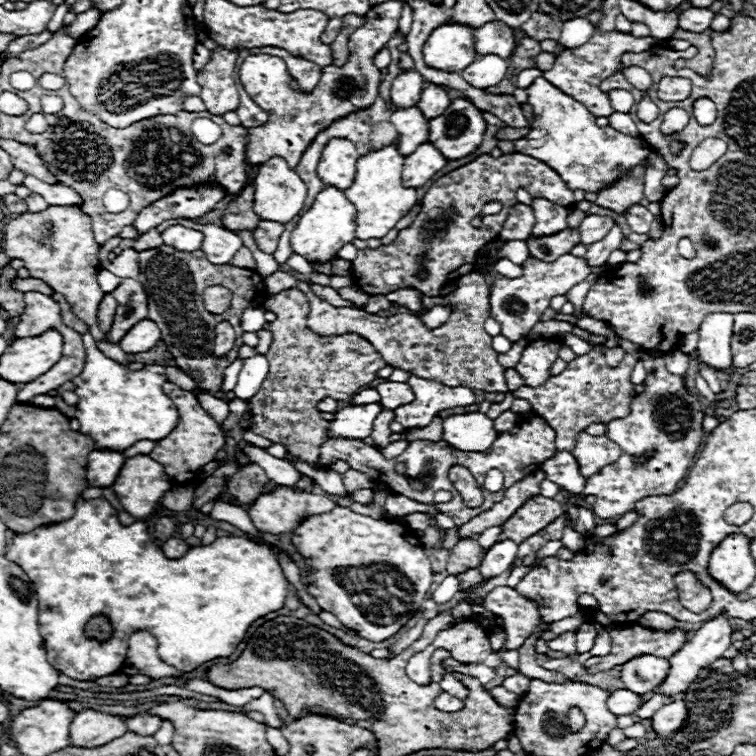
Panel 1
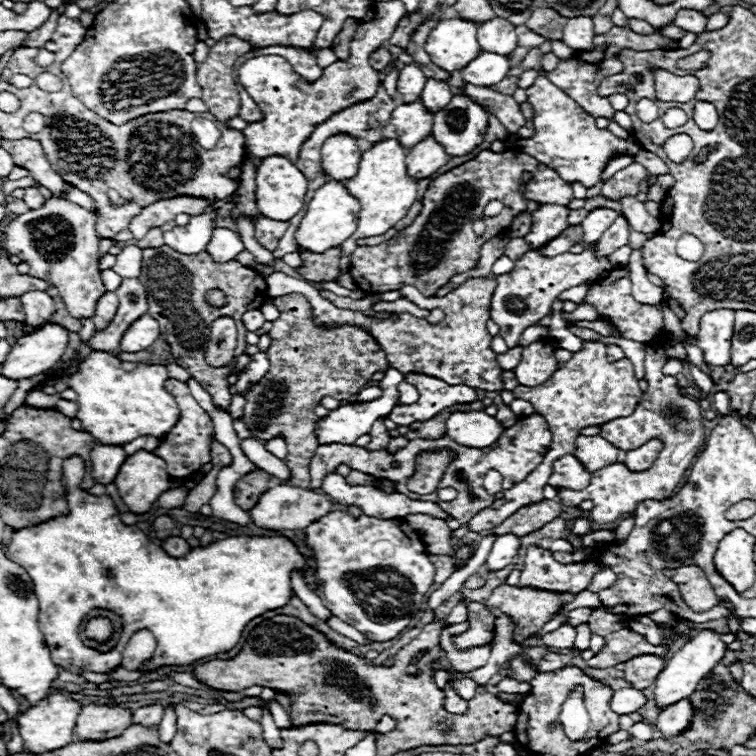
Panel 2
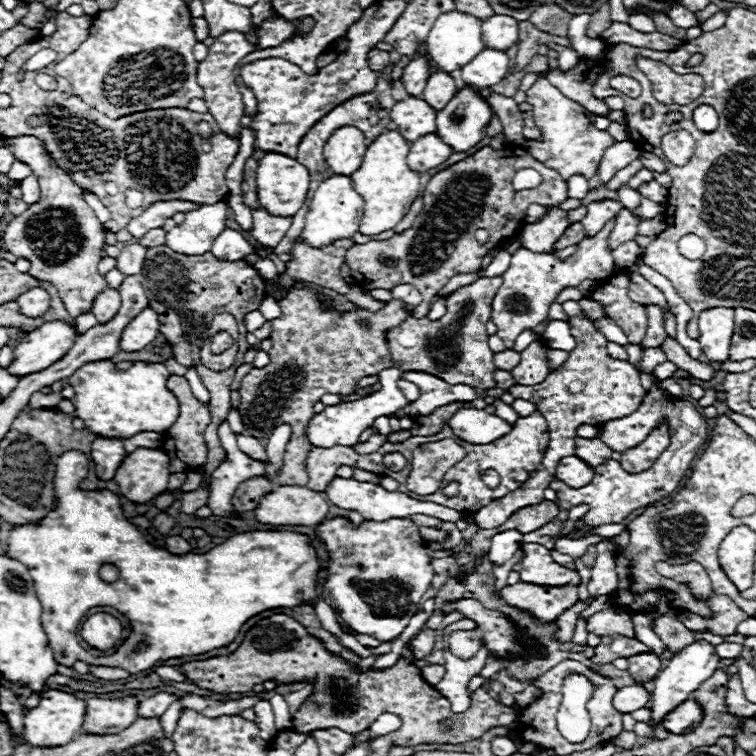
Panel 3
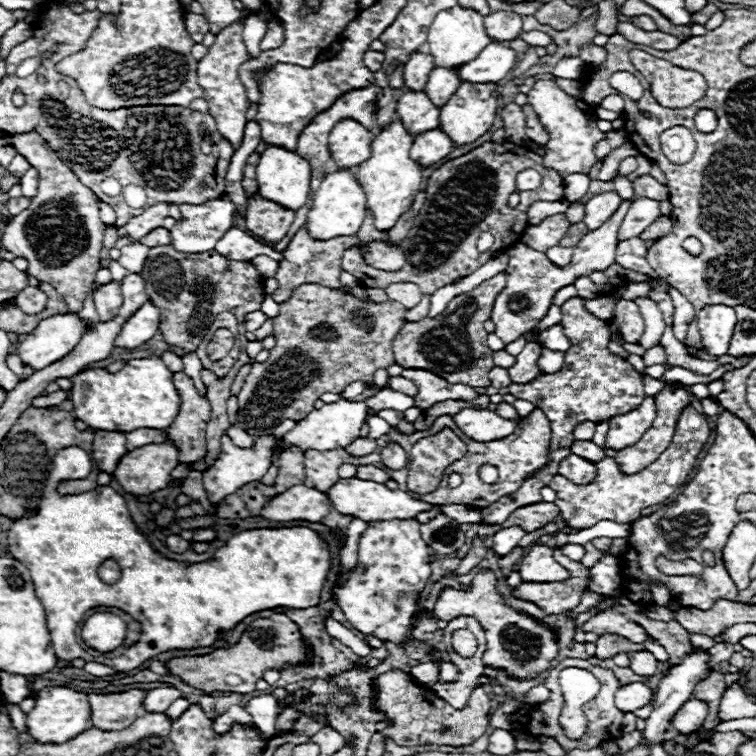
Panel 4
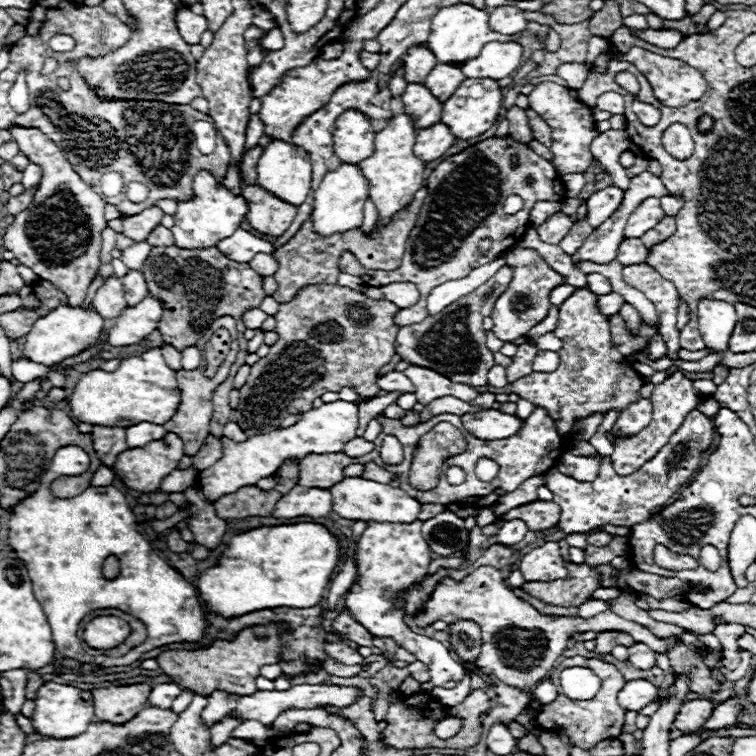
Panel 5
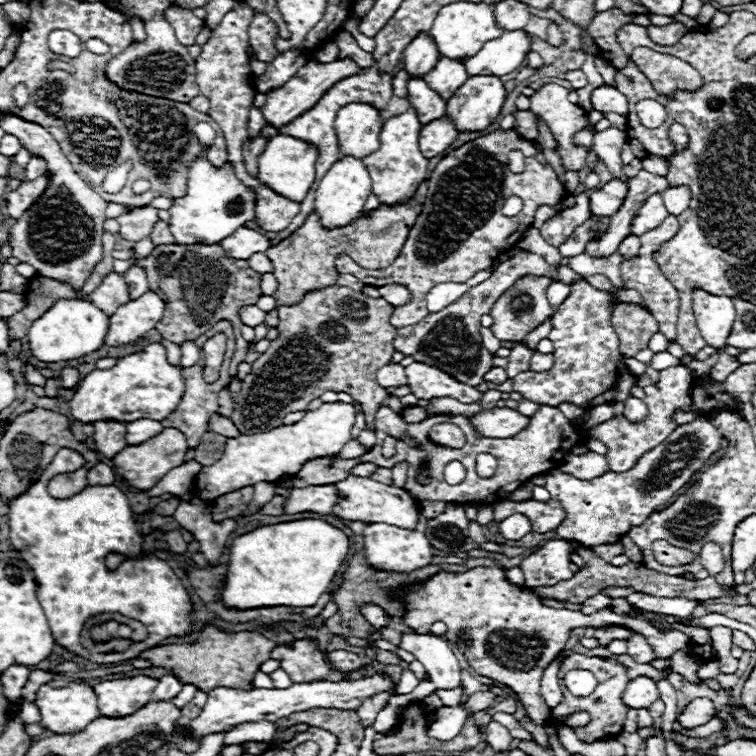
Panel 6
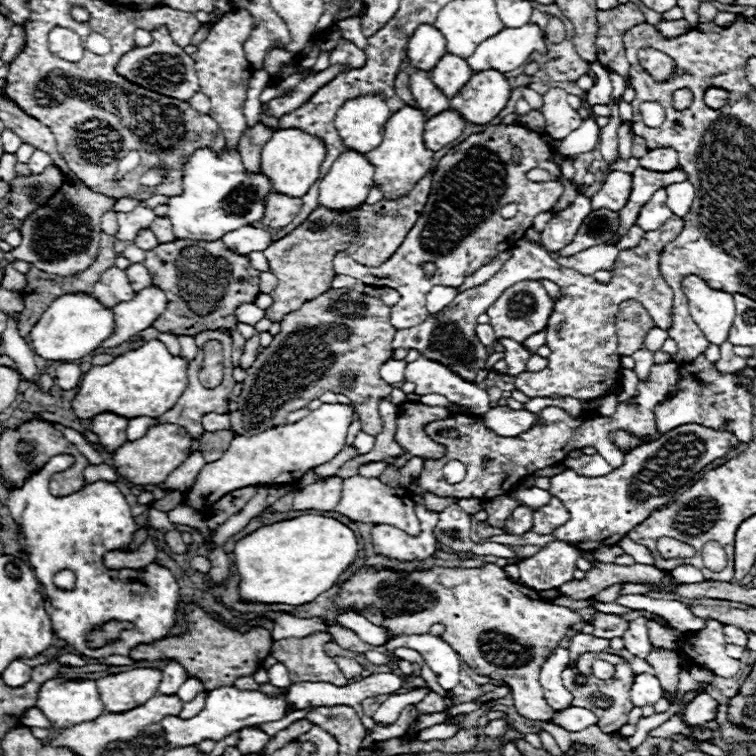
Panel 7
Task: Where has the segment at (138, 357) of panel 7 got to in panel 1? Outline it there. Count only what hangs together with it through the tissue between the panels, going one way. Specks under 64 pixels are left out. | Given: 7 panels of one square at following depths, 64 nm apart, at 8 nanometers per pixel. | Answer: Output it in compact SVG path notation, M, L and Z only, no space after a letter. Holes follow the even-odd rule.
M90 330L82 334L82 342L86 348L84 370L80 376L72 378L76 386L74 392L78 394L78 410L74 418L78 418L82 424L80 432L88 434L96 442L96 448L120 452L142 438L160 440L168 436L178 422L178 408L162 392L162 384L166 382L166 368L158 364L146 364L142 370L128 370L96 348Z

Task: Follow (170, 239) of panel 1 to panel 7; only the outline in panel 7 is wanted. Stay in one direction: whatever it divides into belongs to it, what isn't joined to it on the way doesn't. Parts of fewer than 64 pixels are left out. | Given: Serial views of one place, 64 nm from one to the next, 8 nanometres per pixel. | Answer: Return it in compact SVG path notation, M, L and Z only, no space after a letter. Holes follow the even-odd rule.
M210 148L194 150L184 164L182 182L184 192L168 200L168 216L176 238L190 240L220 240L230 230L260 222L264 218L266 196L276 192L268 176L262 172L248 172L240 152L228 148L222 152L212 152Z

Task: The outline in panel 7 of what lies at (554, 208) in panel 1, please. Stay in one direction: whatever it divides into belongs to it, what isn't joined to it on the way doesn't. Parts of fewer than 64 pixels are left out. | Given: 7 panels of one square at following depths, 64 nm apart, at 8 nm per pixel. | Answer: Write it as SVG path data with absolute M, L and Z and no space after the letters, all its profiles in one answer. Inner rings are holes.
M578 194L572 206L558 212L556 216L552 216L552 220L546 224L544 232L540 234L542 246L550 252L558 252L566 244L570 244L572 238L576 236L580 224L588 216L588 210L590 210L590 198L584 194Z

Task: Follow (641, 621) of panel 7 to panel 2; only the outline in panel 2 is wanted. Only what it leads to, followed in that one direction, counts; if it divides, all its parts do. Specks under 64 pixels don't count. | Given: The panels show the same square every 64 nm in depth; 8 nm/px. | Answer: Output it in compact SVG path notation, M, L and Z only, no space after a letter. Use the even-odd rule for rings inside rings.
M642 654L642 656L636 656L636 658L628 660L626 670L624 670L624 678L632 686L636 686L638 690L644 690L644 688L652 686L654 680L658 678L660 670L664 670L664 666L666 666L664 660L654 660L654 658L660 658L660 656Z

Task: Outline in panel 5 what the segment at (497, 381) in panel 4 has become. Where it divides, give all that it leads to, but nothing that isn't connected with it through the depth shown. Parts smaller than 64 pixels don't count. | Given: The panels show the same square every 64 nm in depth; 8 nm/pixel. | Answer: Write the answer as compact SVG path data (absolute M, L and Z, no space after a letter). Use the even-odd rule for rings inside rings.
M494 366L490 372L488 372L488 380L492 386L506 386L508 380L506 380L506 372L502 366Z

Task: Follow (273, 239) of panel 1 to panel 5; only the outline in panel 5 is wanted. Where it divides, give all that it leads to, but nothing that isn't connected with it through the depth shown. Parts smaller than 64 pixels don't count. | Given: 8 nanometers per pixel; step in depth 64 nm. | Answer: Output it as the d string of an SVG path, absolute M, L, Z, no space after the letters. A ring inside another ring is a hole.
M240 178L240 182L242 182L242 192L248 198L250 210L248 210L246 220L250 222L250 226L270 236L284 234L284 230L292 224L298 212L298 206L292 206L276 198L274 194L270 194L258 184L246 184L244 178Z

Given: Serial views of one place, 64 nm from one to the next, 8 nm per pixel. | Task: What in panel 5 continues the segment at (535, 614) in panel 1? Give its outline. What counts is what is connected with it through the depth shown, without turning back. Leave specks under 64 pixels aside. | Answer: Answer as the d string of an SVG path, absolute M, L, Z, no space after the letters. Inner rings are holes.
M566 562L566 566L570 570L568 578L556 582L526 582L522 590L556 606L580 606L586 598L592 596L594 590L602 586L602 576L596 566L572 562Z

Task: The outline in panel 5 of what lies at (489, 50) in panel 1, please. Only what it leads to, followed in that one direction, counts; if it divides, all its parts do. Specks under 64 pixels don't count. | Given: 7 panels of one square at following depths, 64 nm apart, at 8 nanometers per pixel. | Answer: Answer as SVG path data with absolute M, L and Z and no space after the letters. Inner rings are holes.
M498 6L490 14L490 26L500 34L510 36L526 30L526 18L524 12L516 6Z

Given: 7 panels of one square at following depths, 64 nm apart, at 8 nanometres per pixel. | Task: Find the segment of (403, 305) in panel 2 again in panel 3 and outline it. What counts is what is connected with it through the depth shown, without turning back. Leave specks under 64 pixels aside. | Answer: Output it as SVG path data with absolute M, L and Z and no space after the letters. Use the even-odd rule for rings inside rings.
M342 238L342 240L336 240L328 246L322 246L322 248L312 248L308 246L304 240L296 240L290 256L292 260L286 262L286 270L278 276L278 284L282 288L290 288L292 284L296 282L306 282L306 284L316 284L316 286L322 286L322 288L330 288L334 292L338 292L345 296L345 298L361 308L366 308L370 311L378 311L384 306L383 302L374 300L370 293L359 286L350 286L347 284L342 276L340 276L340 266L342 266L342 260L344 260L344 254L346 250L354 244L352 238Z

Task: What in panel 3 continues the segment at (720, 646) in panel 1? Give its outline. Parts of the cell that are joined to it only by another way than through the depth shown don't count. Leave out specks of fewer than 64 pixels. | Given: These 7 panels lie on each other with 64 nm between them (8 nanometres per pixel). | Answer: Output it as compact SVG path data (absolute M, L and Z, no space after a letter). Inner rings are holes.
M694 642L690 646L686 646L682 652L678 652L676 656L670 658L668 666L656 676L654 680L654 690L650 694L650 708L652 708L652 718L648 720L648 724L660 726L666 718L666 714L670 714L676 706L680 706L684 700L690 698L690 694L700 686L700 682L704 682L716 668L718 668L720 658L714 652L714 646L710 646L708 642Z

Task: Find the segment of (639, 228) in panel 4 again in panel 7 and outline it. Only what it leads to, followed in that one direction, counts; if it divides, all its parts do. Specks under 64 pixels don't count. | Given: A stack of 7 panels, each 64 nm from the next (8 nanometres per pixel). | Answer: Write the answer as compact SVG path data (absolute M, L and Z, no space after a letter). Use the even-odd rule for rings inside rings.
M660 188L660 190L644 204L644 210L640 210L636 224L638 224L640 228L644 228L646 232L660 228L660 226L672 216L672 210L668 208L666 202L668 202L666 188Z

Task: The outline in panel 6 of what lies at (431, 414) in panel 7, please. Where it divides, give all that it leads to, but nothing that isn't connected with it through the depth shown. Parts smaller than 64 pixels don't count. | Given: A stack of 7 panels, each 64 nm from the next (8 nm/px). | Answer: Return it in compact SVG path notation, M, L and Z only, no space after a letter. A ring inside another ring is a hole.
M408 406L408 408L402 410L400 416L402 416L402 420L406 424L416 424L422 422L422 420L426 420L426 418L430 418L430 414L426 412L426 408L422 408L422 406ZM400 462L392 468L392 485L395 487L403 488L406 479L407 473L404 473L407 470L407 464L405 462Z

